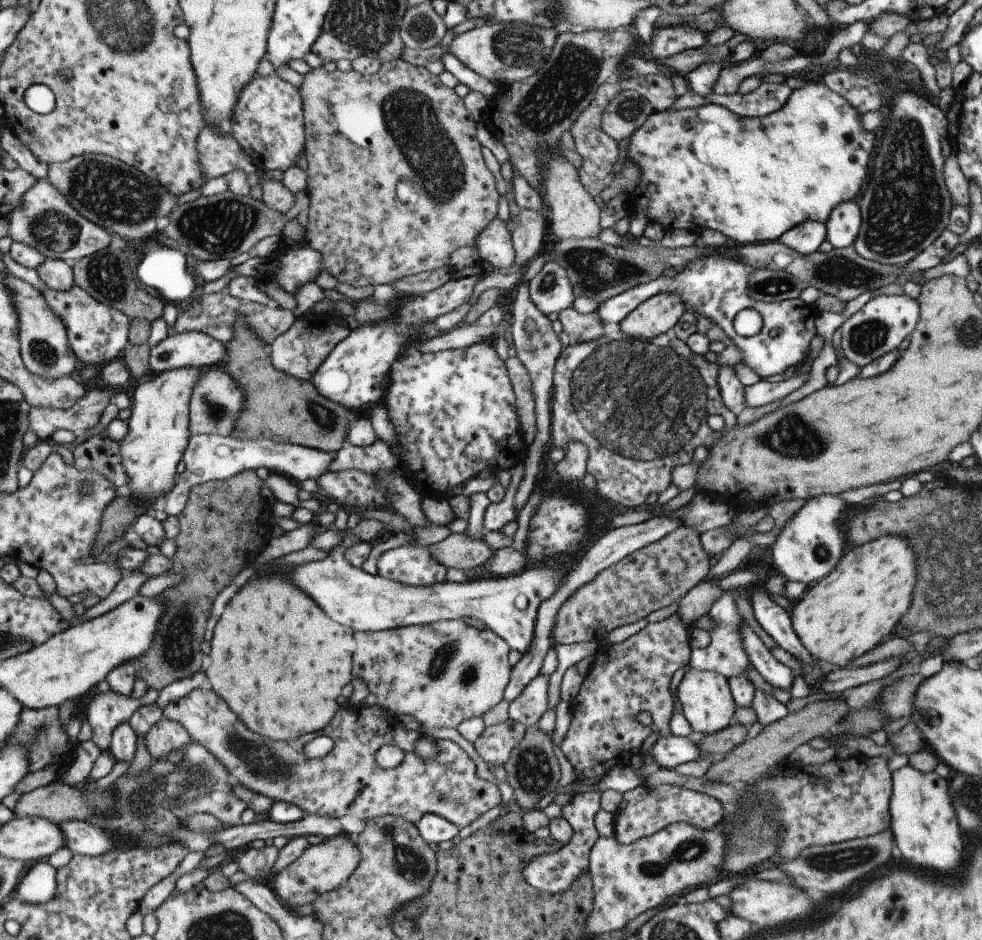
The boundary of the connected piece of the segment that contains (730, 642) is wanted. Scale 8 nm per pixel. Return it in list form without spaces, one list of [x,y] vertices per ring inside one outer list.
[[[723,592],[723,594],[715,600],[713,606],[709,608],[707,614],[712,620],[712,630],[707,631],[710,636],[709,645],[705,648],[690,649],[690,657],[687,664],[675,670],[669,680],[670,696],[671,694],[676,695],[676,688],[683,675],[689,669],[713,671],[724,676],[726,680],[729,677],[745,675],[743,671],[747,668],[748,658],[745,656],[745,652],[743,652],[740,643],[740,628],[744,620],[737,613],[737,608],[735,608],[730,594]]]

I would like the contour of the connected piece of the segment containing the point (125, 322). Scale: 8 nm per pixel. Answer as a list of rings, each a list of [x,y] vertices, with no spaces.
[[[75,283],[66,291],[59,291],[45,284],[43,296],[53,312],[64,319],[68,330],[69,346],[80,361],[80,365],[105,365],[123,357],[130,344],[132,319],[124,312],[103,305],[93,298],[82,286]]]

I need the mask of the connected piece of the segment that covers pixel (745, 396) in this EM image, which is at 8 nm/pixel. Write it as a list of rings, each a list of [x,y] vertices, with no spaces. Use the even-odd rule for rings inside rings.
[[[797,375],[785,381],[771,383],[765,379],[759,379],[758,382],[744,386],[742,390],[742,402],[749,408],[763,406],[774,400],[781,400],[784,396],[799,388],[807,379],[807,375]]]

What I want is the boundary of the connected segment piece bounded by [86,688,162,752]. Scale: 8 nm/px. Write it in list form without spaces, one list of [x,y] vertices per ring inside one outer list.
[[[109,688],[96,695],[87,709],[87,722],[93,730],[92,739],[103,752],[111,746],[114,730],[127,722],[141,706],[156,702],[162,691],[151,690],[141,699]]]

